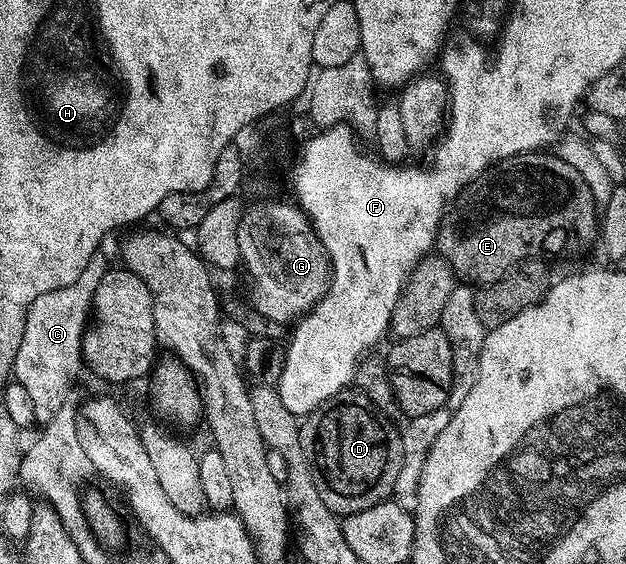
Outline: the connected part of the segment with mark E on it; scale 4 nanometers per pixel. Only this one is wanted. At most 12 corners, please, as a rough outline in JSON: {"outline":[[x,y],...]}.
{"outline":[[556,152],[483,169],[435,242],[492,283],[585,249],[599,208]]}

